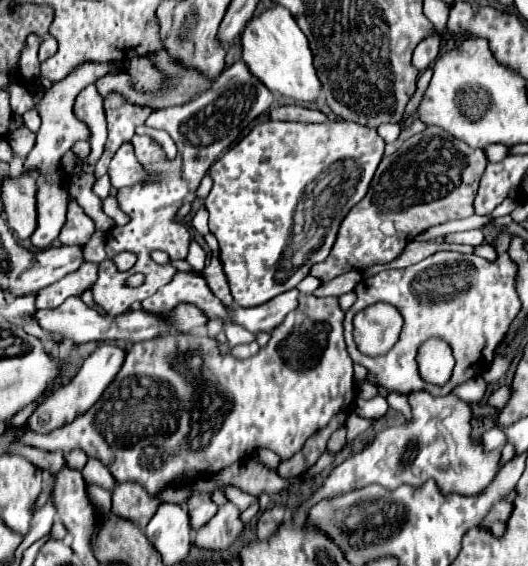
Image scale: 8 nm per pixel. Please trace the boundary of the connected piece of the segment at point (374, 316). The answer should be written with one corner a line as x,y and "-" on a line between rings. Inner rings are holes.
374,303
360,311
354,319
354,335
358,349
366,355
384,355
398,341
402,331
402,315
388,303

